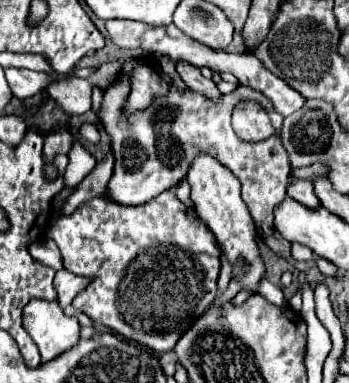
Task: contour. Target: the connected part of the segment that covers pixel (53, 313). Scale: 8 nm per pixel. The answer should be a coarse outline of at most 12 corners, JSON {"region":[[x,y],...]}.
{"region":[[30,301],[22,323],[44,363],[80,341],[58,301]]}

